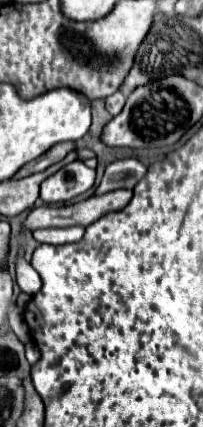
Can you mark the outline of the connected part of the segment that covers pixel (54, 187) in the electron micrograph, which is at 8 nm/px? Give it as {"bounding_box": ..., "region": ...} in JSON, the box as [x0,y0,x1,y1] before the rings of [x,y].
{"bounding_box":[40,161,96,205],"region":[[[74,161],[64,165],[60,171],[56,171],[42,183],[40,199],[52,205],[66,203],[92,189],[94,181],[96,181],[96,171],[86,167],[82,161]]]}

